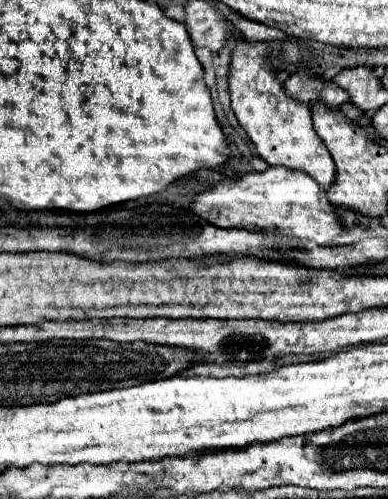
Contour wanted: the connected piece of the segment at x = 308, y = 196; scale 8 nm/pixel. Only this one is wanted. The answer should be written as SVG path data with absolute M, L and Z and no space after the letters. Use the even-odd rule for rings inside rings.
M269 167L263 173L247 173L241 179L225 179L211 191L199 193L193 213L221 229L275 231L313 239L319 245L335 245L333 239L343 233L343 223L329 203L325 191L309 175L287 167Z

